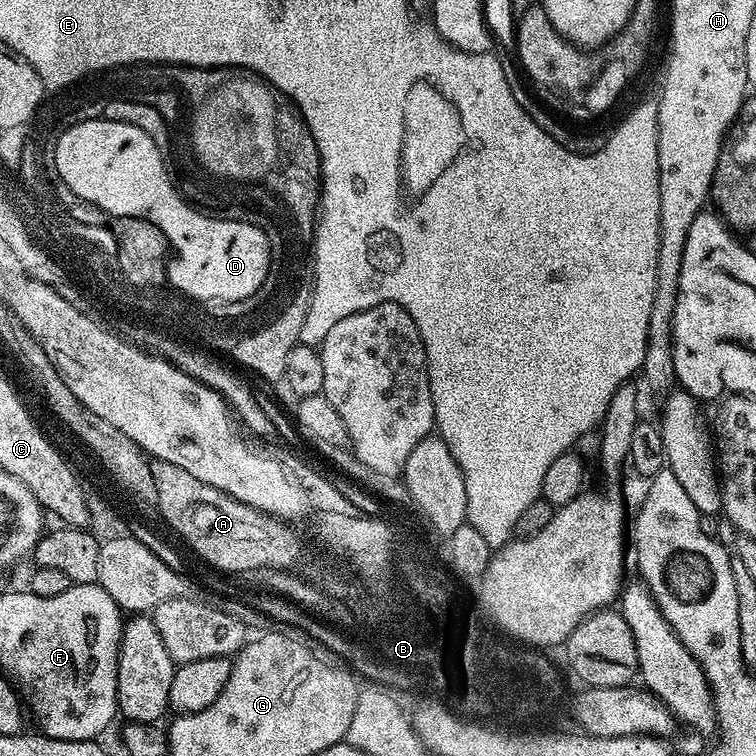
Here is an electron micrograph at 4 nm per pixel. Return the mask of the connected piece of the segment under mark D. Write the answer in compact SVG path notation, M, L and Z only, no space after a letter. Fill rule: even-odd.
M103 118L70 125L56 144L60 183L73 197L101 205L110 216L133 215L155 221L178 242L182 255L174 266L174 278L181 288L188 288L188 298L209 302L250 298L266 282L272 261L270 242L258 226L224 220L184 199L168 177L164 154L138 126Z

